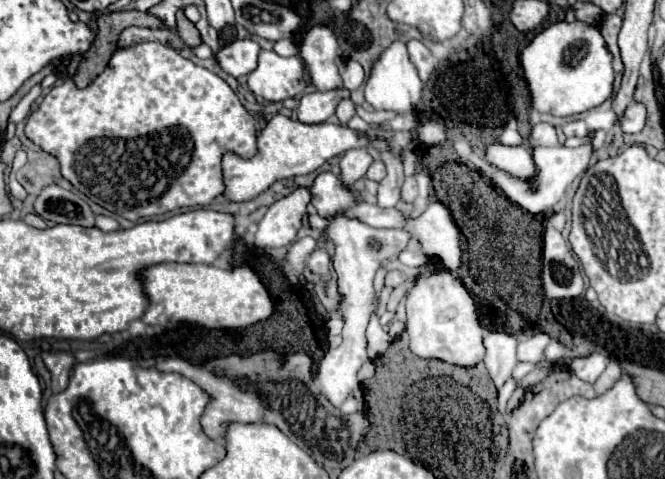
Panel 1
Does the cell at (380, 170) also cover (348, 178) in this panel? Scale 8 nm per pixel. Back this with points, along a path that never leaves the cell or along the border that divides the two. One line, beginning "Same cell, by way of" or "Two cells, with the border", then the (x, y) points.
Two cells, with the border (365, 179), (366, 173), (368, 172), (370, 165), (372, 165), (372, 163), (375, 161)

